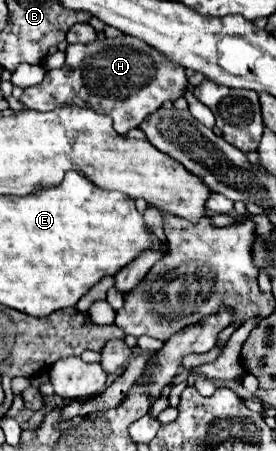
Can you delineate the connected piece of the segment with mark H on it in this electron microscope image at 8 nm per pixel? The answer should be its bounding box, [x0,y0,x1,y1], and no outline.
[21,36,187,134]

